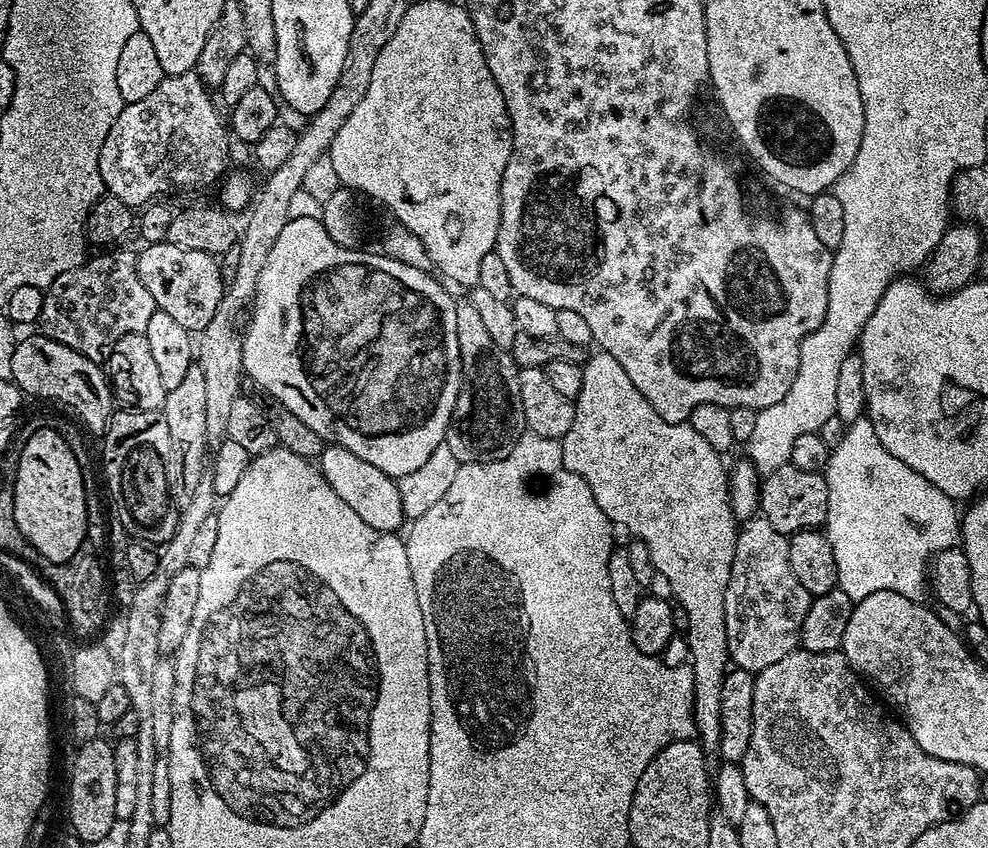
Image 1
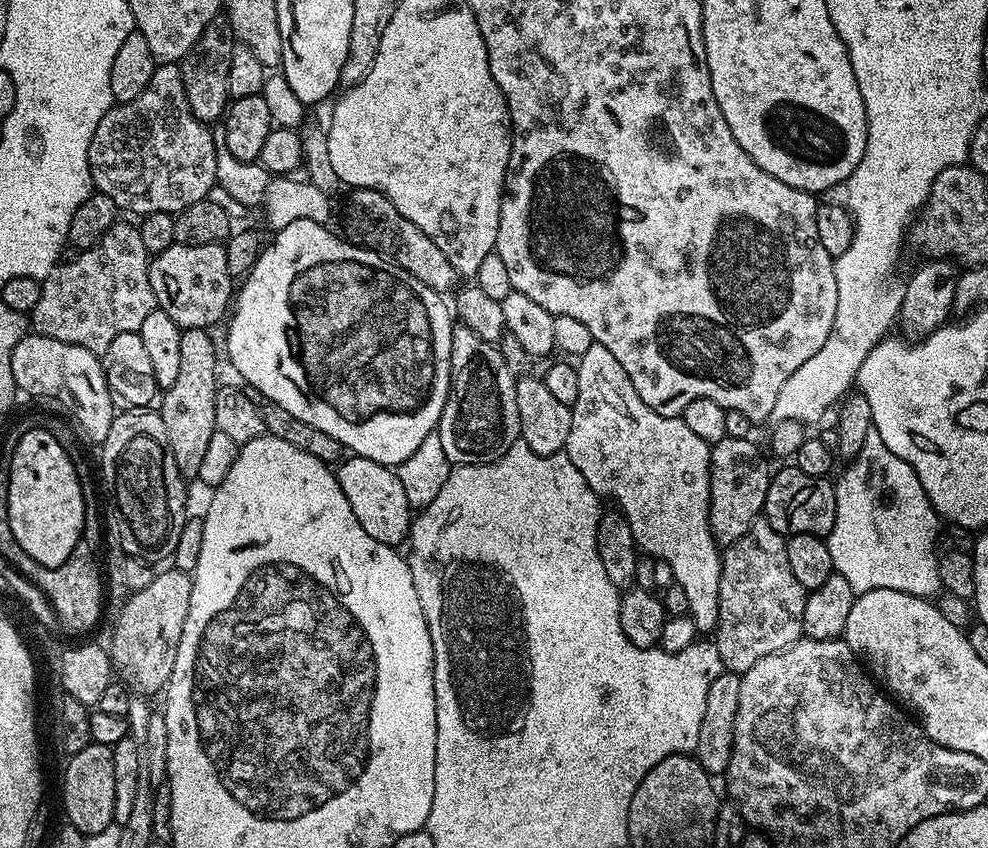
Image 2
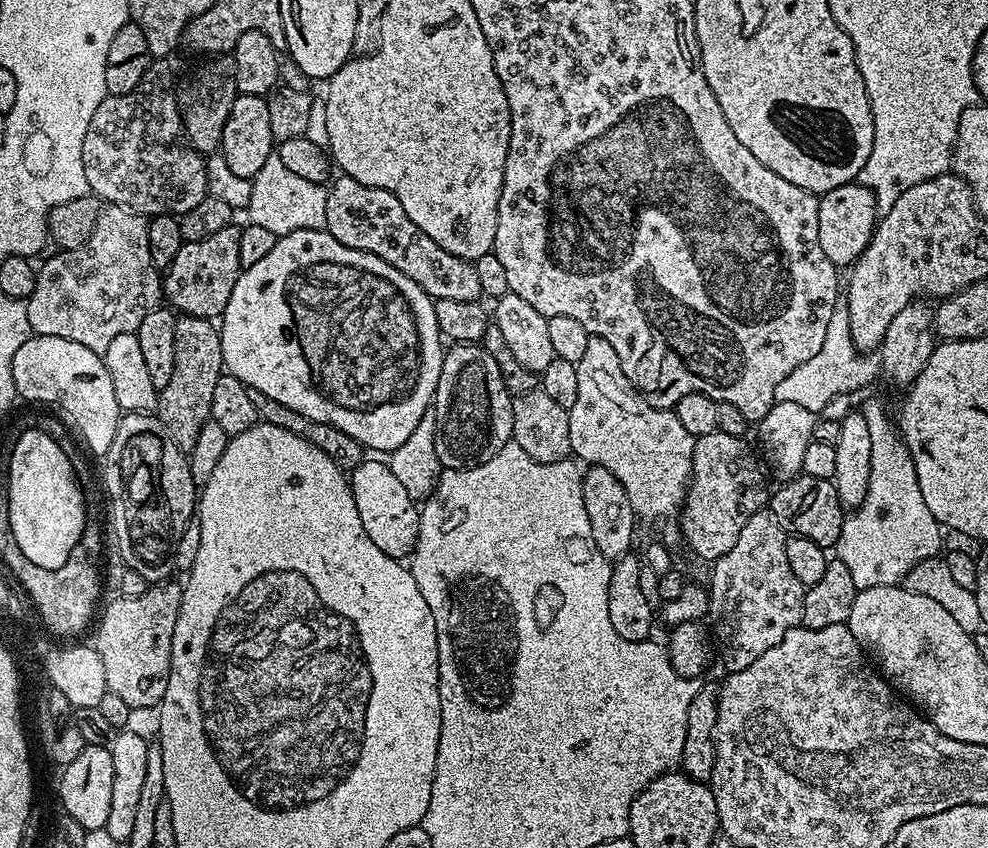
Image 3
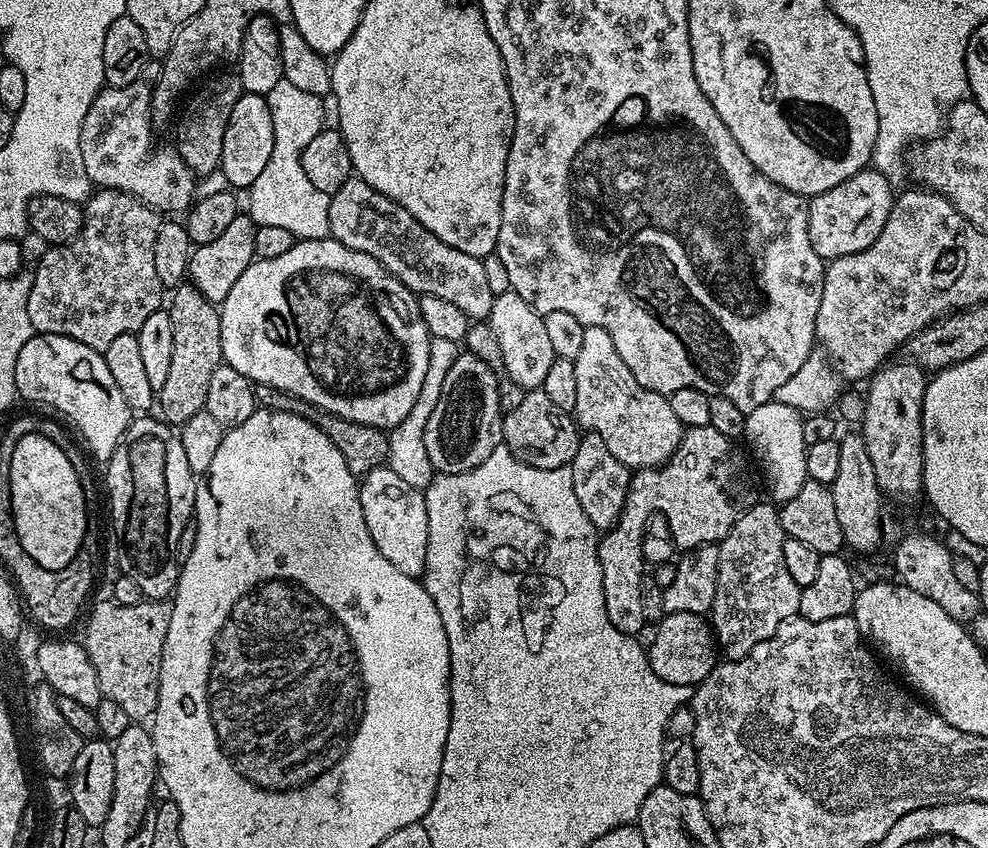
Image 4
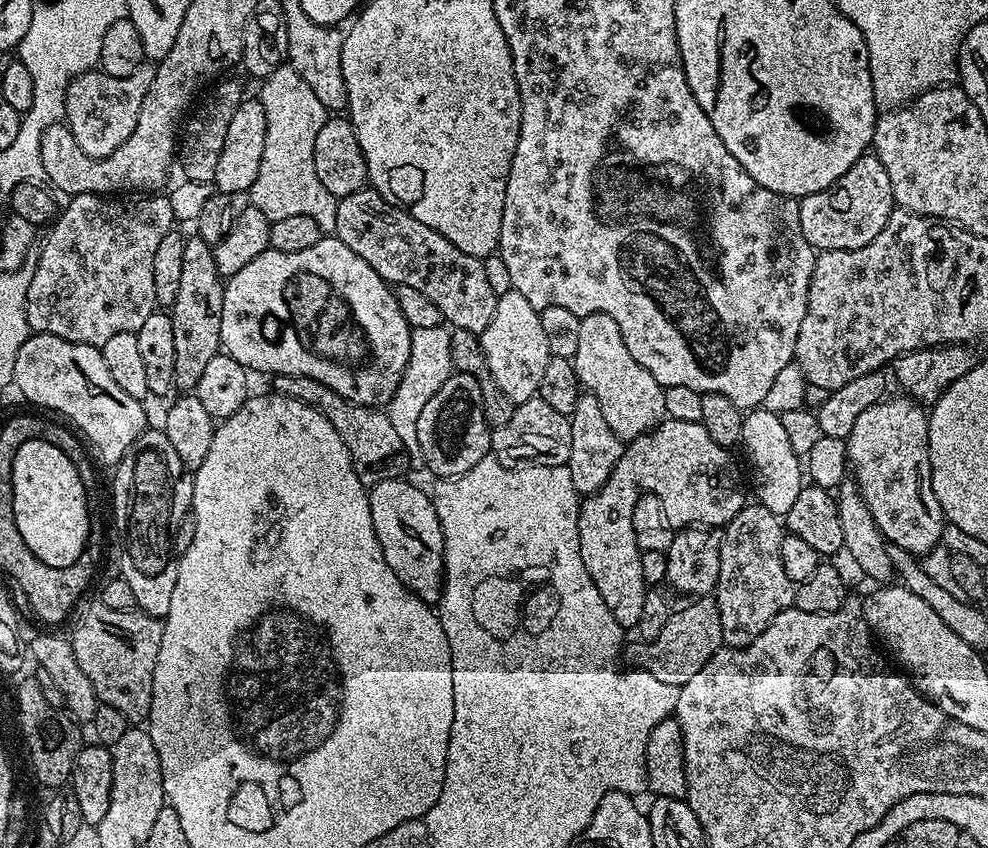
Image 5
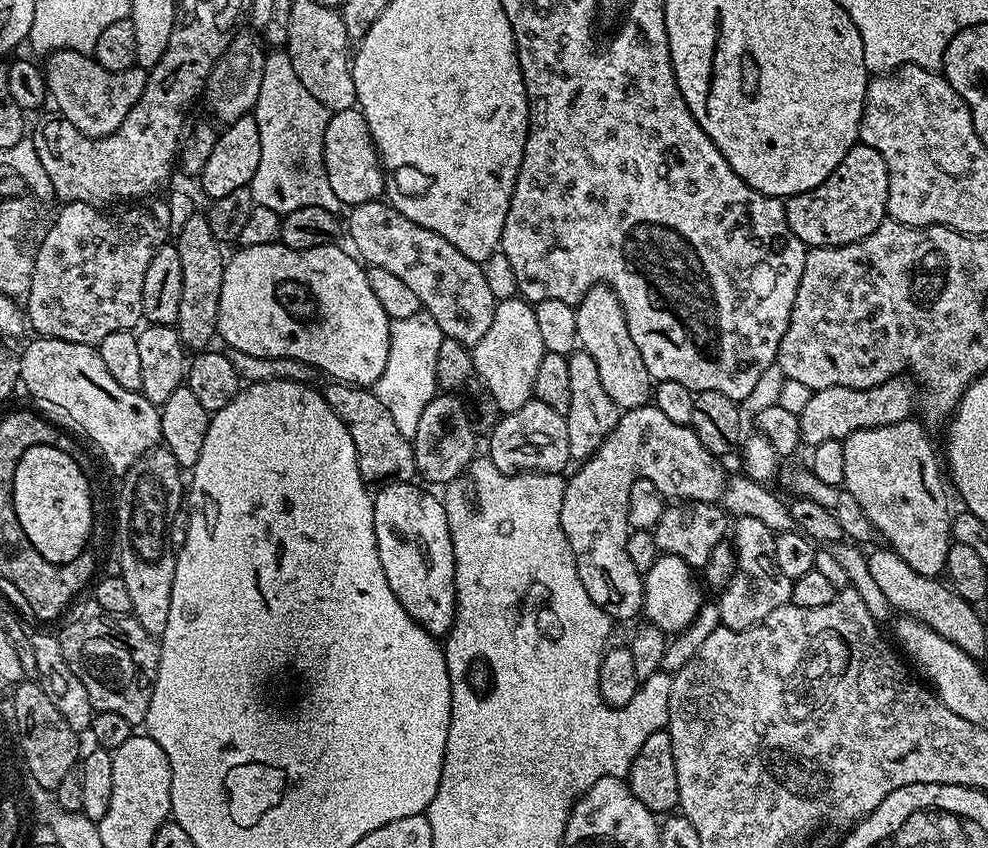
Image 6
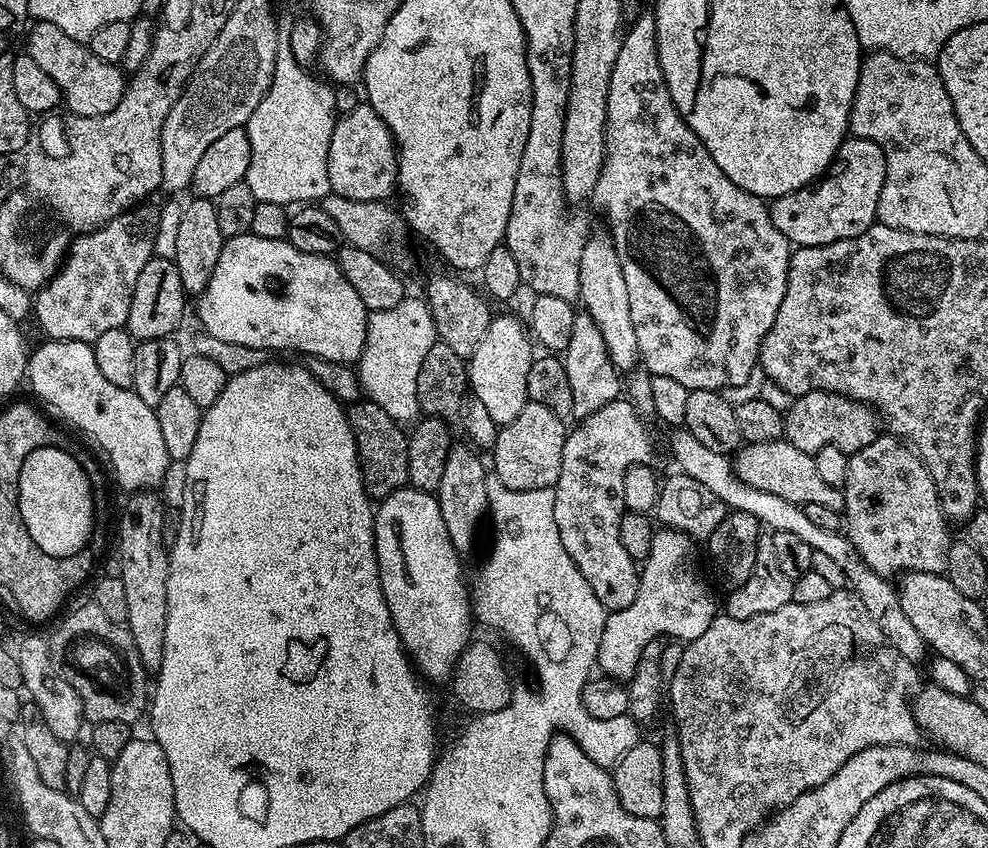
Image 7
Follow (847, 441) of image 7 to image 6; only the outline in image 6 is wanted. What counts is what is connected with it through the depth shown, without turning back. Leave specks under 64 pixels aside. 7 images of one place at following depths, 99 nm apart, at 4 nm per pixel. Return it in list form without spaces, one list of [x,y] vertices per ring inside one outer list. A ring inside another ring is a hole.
[[[907,375],[895,376],[873,388],[847,388],[846,386],[830,386],[817,388],[801,408],[800,438],[805,445],[831,440],[843,441],[850,434],[867,428],[890,426],[894,422],[902,422],[913,415],[912,407],[918,404],[918,384]]]

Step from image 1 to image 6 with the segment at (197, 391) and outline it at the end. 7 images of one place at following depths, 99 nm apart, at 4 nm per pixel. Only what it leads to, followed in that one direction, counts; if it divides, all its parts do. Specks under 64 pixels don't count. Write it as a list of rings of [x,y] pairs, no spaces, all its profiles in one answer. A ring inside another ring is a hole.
[[[195,214],[187,219],[181,232],[174,236],[174,243],[178,250],[178,259],[182,261],[182,302],[178,302],[178,318],[175,327],[180,329],[180,337],[184,343],[185,349],[204,350],[209,347],[208,344],[217,335],[216,319],[220,313],[220,295],[224,287],[224,265],[226,263],[226,252],[223,252],[222,242],[214,238],[214,230],[210,230],[210,222],[207,215]]]

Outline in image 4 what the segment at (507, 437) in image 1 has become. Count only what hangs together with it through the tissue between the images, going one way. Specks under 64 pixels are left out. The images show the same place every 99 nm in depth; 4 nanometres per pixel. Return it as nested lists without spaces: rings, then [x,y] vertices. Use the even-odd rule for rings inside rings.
[[[467,350],[457,355],[454,366],[450,366],[446,374],[446,382],[442,382],[442,394],[438,394],[438,406],[434,406],[434,412],[430,414],[430,420],[426,422],[426,454],[430,454],[430,462],[437,473],[449,472],[458,474],[466,470],[474,470],[494,450],[501,447],[504,438],[505,413],[500,411],[500,382],[497,373],[493,372],[482,358],[474,358]]]

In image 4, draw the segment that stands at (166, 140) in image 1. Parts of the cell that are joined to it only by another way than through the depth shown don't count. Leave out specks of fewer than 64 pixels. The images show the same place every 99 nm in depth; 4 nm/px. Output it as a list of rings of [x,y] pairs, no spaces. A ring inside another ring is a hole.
[[[150,62],[130,86],[100,89],[82,122],[80,157],[84,172],[97,189],[117,188],[137,196],[161,214],[184,214],[194,203],[197,177],[182,162],[175,147],[152,152],[152,90],[159,76],[160,64]]]

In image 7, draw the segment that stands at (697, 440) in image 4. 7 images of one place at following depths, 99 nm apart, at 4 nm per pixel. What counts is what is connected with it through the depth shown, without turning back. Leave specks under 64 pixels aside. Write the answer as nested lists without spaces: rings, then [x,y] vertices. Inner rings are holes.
[[[628,398],[611,401],[581,419],[576,424],[577,428],[565,435],[562,474],[558,474],[558,482],[554,485],[554,522],[558,522],[562,546],[566,546],[566,554],[574,558],[574,566],[582,574],[582,578],[590,582],[594,598],[598,598],[600,605],[608,612],[621,612],[623,608],[630,606],[640,585],[637,561],[626,554],[622,538],[618,538],[618,530],[626,511],[623,504],[623,475],[631,464],[647,464],[652,460],[652,444],[648,441],[648,432],[643,423],[645,421]]]

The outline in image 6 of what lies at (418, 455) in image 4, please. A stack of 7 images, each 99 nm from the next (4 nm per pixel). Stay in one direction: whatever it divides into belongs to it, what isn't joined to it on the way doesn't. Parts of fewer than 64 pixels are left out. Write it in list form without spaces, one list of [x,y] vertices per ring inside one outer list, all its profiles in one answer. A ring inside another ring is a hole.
[[[421,311],[410,318],[392,321],[390,326],[390,358],[386,358],[386,370],[382,370],[382,378],[374,386],[378,402],[390,410],[398,431],[407,440],[418,434],[418,418],[422,418],[422,410],[430,406],[430,402],[438,394],[436,383],[436,367],[438,366],[438,350],[442,346],[444,335],[428,312]]]

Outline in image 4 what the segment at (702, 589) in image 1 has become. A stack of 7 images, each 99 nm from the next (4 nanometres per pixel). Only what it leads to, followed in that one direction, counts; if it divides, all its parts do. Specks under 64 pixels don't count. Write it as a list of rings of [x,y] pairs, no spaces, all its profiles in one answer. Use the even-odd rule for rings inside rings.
[[[602,326],[585,328],[582,334],[582,350],[578,350],[578,358],[574,366],[574,375],[578,378],[578,402],[574,419],[585,433],[592,433],[602,438],[610,453],[631,470],[641,468],[658,468],[665,464],[680,446],[680,438],[686,429],[678,422],[674,410],[670,410],[670,402],[666,396],[654,390],[646,390],[630,374],[630,366],[622,362],[618,349],[614,346],[614,338],[602,330]]]

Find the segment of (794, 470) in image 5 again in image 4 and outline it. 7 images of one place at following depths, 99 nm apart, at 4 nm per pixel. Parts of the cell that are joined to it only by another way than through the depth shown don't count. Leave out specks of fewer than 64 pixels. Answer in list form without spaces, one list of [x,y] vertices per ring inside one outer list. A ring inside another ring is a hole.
[[[773,398],[745,415],[743,439],[752,450],[753,459],[756,458],[760,466],[771,496],[769,499],[781,504],[794,498],[808,479],[803,415],[796,408]]]

